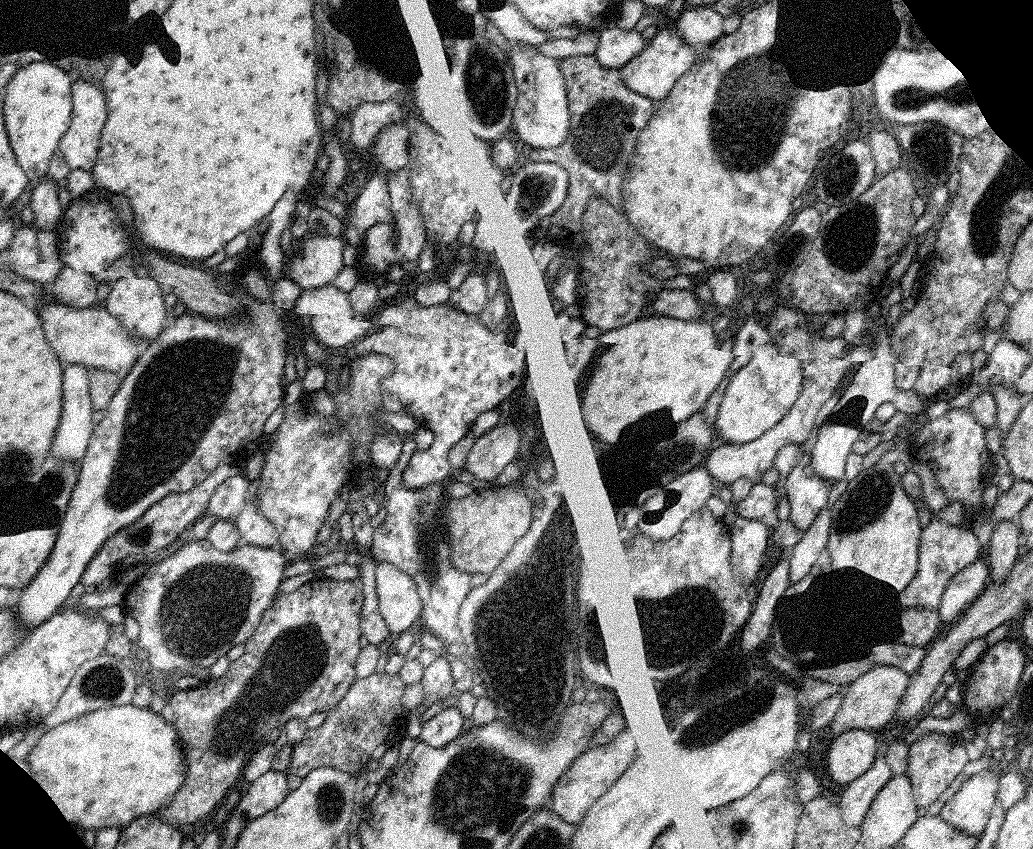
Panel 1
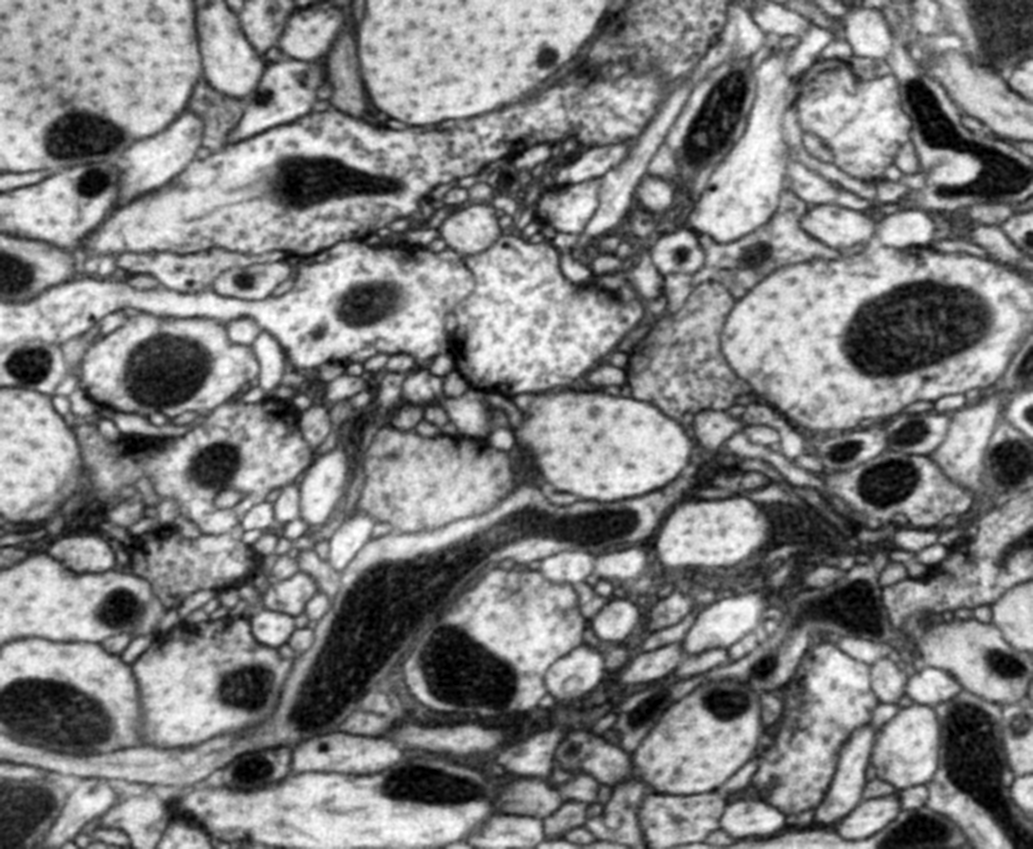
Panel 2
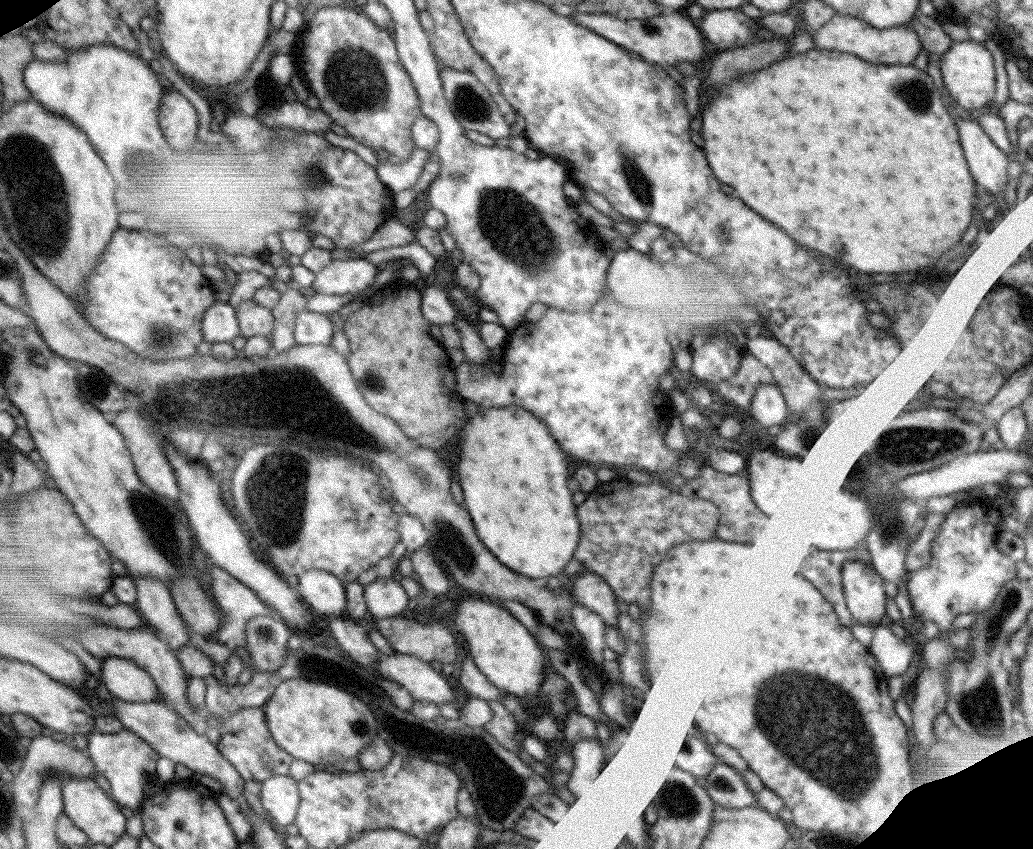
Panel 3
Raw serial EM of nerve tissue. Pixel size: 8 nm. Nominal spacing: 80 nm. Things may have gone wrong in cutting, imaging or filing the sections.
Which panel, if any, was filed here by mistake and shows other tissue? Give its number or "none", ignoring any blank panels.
none

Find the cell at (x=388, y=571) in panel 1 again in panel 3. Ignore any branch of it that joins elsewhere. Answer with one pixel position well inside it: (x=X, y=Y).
(x=343, y=277)

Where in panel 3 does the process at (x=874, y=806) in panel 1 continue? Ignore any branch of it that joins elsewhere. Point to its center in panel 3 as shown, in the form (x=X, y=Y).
(x=21, y=685)

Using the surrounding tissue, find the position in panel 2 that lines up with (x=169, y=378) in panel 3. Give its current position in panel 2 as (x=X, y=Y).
(x=289, y=702)

